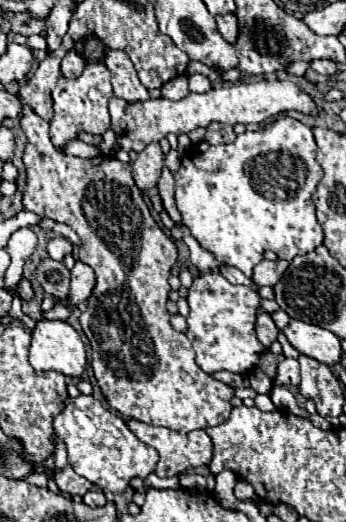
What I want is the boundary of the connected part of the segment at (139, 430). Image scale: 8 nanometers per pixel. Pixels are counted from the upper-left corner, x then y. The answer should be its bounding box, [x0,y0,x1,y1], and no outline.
[126,419,214,477]

